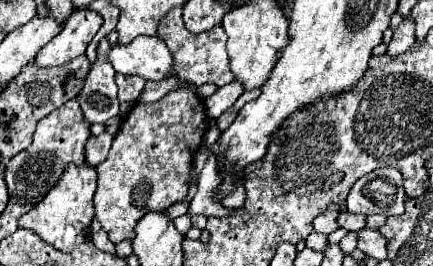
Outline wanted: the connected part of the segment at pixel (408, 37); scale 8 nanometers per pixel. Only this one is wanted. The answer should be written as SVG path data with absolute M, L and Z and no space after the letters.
M404 18L402 24L394 30L394 38L392 38L392 42L388 44L386 54L388 54L390 58L396 58L396 56L404 54L406 50L410 50L414 42L416 42L416 38L414 38L414 24L410 22L410 18Z

